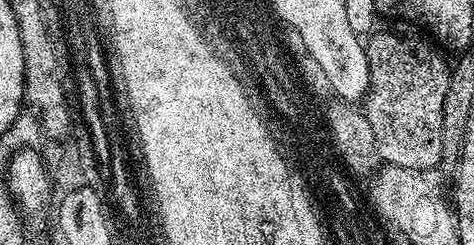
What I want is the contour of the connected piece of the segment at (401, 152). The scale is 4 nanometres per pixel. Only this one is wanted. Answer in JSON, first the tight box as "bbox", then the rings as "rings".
{"bbox":[363,31,451,172],"rings":[[[383,31],[374,32],[365,43],[369,61],[370,87],[363,101],[363,112],[372,126],[380,160],[388,166],[427,172],[442,162],[444,101],[451,83],[449,63],[439,55],[438,48],[430,41]]]}

